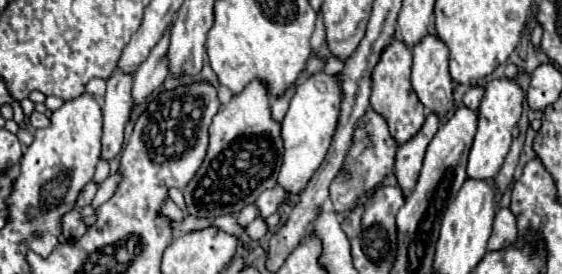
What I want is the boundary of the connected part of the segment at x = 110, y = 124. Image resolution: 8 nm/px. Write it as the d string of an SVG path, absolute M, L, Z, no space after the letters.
M114 71L108 79L108 89L102 103L104 115L104 131L102 131L102 157L112 161L120 149L124 139L124 127L132 109L132 77L122 71Z

